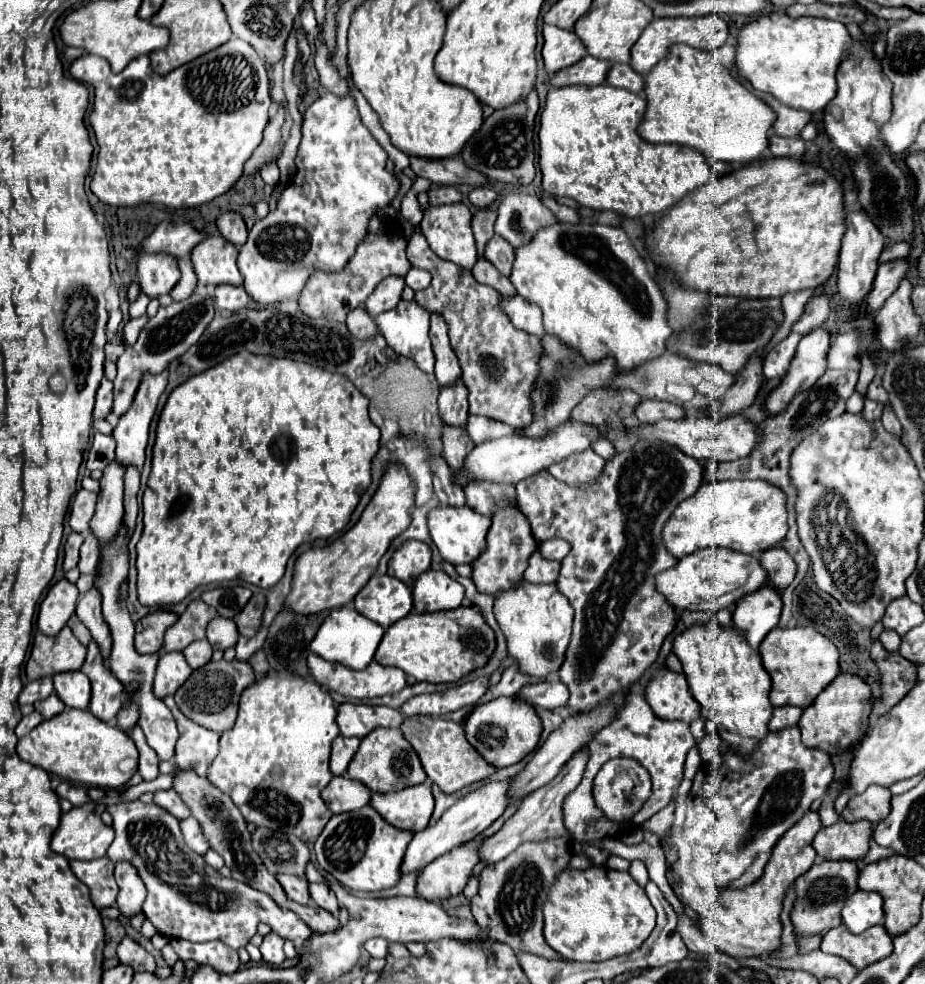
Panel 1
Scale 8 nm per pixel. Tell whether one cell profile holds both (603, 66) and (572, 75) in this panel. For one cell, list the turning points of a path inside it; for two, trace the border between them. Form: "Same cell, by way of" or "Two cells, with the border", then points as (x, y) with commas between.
Same cell, by way of (581, 79)

